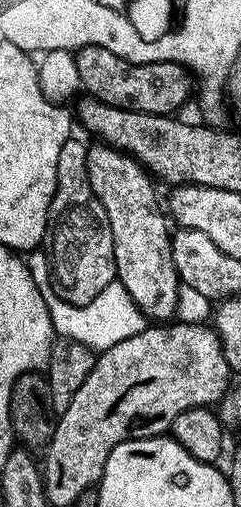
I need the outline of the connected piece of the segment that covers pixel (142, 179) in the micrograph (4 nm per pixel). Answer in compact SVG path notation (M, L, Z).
M102 142L92 143L87 149L87 173L95 197L99 199L101 206L105 206L105 214L109 218L109 230L113 230L113 258L118 283L125 286L129 298L133 298L133 302L143 311L148 321L170 321L176 315L179 306L181 281L171 253L173 232L170 227L167 229L169 220L165 215L161 196L159 200L158 194L155 193L156 181L143 165L138 164L126 152L118 152L116 148L111 148Z

